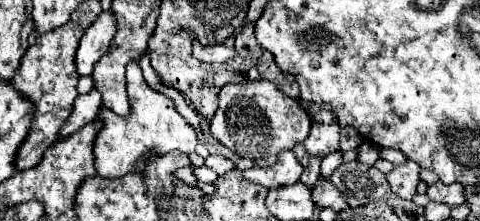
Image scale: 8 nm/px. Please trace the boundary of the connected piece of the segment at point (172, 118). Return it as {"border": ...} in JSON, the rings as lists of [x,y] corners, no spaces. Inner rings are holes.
{"border":[[[137,61],[127,63],[127,95],[129,95],[129,103],[131,103],[131,113],[127,117],[115,115],[111,109],[101,107],[101,111],[97,113],[97,119],[103,123],[101,131],[97,133],[95,141],[93,141],[93,151],[95,151],[95,169],[101,177],[117,177],[117,171],[135,171],[143,167],[141,157],[149,155],[149,149],[157,149],[159,153],[167,153],[167,151],[183,151],[183,153],[191,153],[197,147],[197,137],[195,137],[195,129],[177,113],[173,101],[161,93],[157,93],[155,89],[151,89],[147,85],[147,81],[143,79],[141,67]]]}

